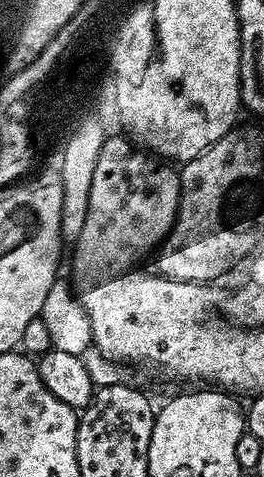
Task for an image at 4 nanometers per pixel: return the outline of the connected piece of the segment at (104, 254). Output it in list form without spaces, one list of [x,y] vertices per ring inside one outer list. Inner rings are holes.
[[[108,137],[100,149],[100,157],[96,157],[88,221],[74,251],[74,271],[78,275],[84,274],[86,267],[110,267],[114,259],[130,263],[134,255],[149,256],[166,238],[184,194],[182,176],[169,162],[135,149],[129,138],[121,138]]]

